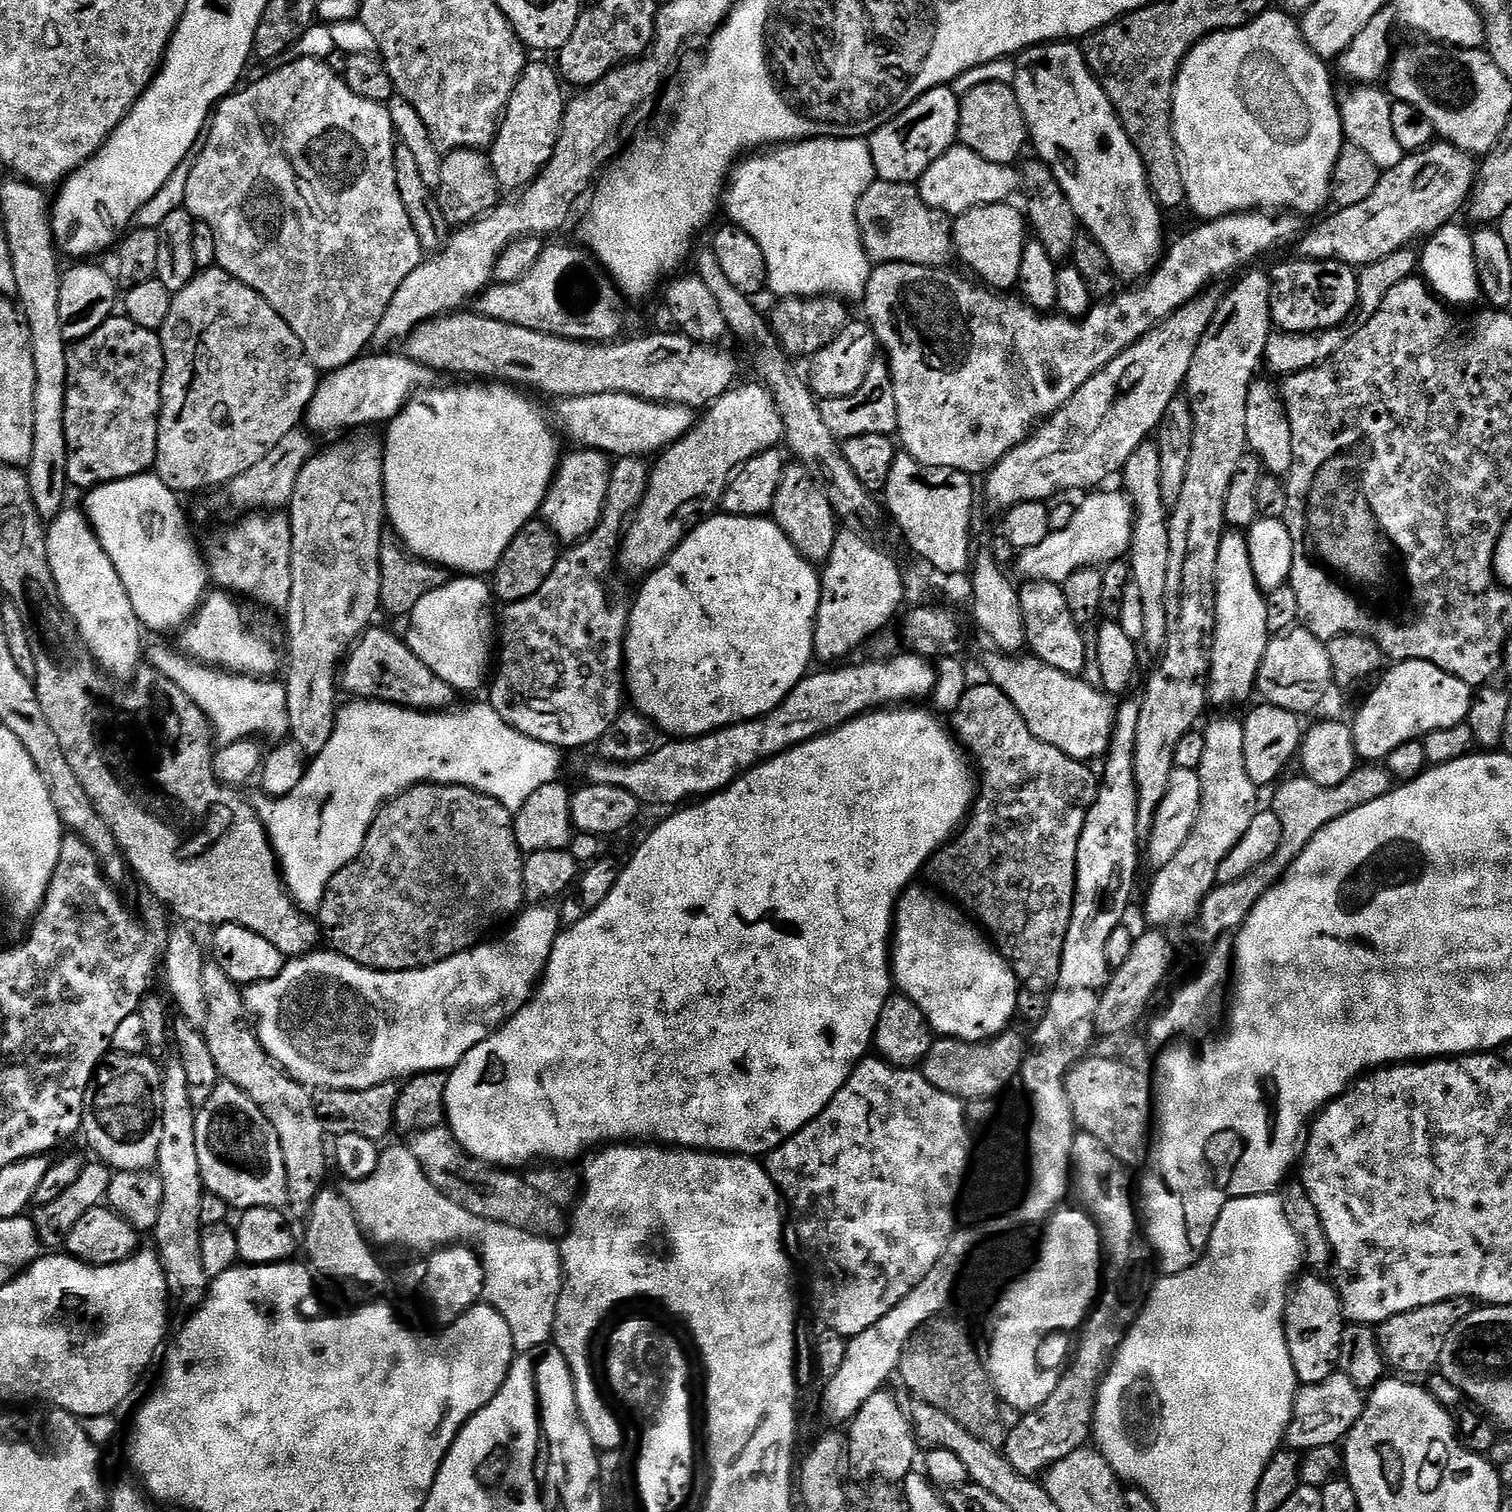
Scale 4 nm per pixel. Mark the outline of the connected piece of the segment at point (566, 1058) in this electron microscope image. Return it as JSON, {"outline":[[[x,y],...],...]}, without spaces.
{"outline":[[[892,706],[887,710],[869,710],[862,716],[848,720],[833,732],[825,732],[822,736],[815,736],[812,740],[802,742],[774,758],[762,761],[755,768],[751,768],[749,772],[739,776],[727,788],[693,803],[696,804],[693,808],[681,807],[676,810],[681,810],[681,812],[666,817],[637,846],[636,853],[628,860],[628,865],[623,865],[620,868],[618,882],[614,882],[614,890],[610,890],[610,894],[606,894],[606,902],[602,902],[602,906],[598,906],[598,910],[594,910],[589,916],[582,918],[582,922],[578,922],[573,928],[564,928],[556,937],[552,944],[548,965],[544,967],[543,977],[536,991],[532,993],[532,998],[527,1000],[516,1013],[508,1017],[491,1036],[478,1042],[478,1046],[474,1046],[474,1050],[470,1050],[470,1054],[466,1054],[466,1058],[462,1058],[462,1062],[458,1062],[456,1067],[448,1072],[444,1111],[447,1127],[451,1128],[457,1142],[471,1156],[482,1162],[494,1164],[498,1168],[516,1170],[519,1169],[519,1164],[528,1166],[533,1162],[576,1162],[572,1160],[578,1159],[577,1161],[579,1161],[585,1154],[591,1153],[601,1146],[611,1145],[613,1142],[655,1142],[661,1146],[699,1148],[702,1152],[727,1152],[753,1158],[764,1158],[779,1144],[785,1144],[793,1134],[806,1127],[835,1098],[840,1087],[851,1076],[853,1067],[865,1059],[873,1047],[882,1006],[886,1006],[888,997],[894,992],[890,945],[894,935],[896,904],[899,903],[900,896],[915,881],[912,879],[919,872],[921,875],[925,871],[933,854],[961,831],[962,825],[969,819],[978,800],[978,780],[974,775],[973,765],[970,763],[965,749],[961,747],[957,737],[949,731],[946,724],[946,729],[944,729],[943,722],[934,713],[927,712],[926,709],[920,707],[924,706]]]}

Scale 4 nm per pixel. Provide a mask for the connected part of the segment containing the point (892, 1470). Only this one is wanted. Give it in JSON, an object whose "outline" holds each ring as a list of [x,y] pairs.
{"outline":[[[888,1390],[875,1392],[862,1406],[862,1410],[858,1410],[858,1414],[852,1417],[850,1427],[852,1429],[846,1432],[846,1464],[851,1475],[853,1472],[860,1480],[871,1481],[875,1478],[880,1482],[902,1482],[917,1467],[918,1447],[908,1413],[901,1401],[896,1401]]]}

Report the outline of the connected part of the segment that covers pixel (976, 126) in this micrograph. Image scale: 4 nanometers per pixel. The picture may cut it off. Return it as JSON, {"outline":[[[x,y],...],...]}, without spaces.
{"outline":[[[983,84],[960,97],[959,143],[974,150],[986,162],[1015,165],[1029,143],[1028,123],[1018,106],[1016,89],[1011,84]]]}

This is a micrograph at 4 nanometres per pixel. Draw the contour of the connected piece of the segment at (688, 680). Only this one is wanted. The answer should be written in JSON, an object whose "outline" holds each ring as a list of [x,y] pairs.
{"outline":[[[713,514],[703,520],[697,528],[685,536],[668,559],[643,577],[640,593],[636,601],[630,604],[628,614],[628,633],[624,639],[624,674],[626,677],[626,692],[634,703],[635,711],[642,713],[648,720],[653,720],[660,731],[672,738],[687,738],[689,736],[704,736],[707,732],[717,732],[731,724],[743,720],[753,720],[774,710],[798,686],[798,682],[809,675],[814,664],[814,626],[820,605],[821,573],[817,565],[805,556],[801,556],[792,545],[790,538],[776,521],[762,516],[730,516]]]}

